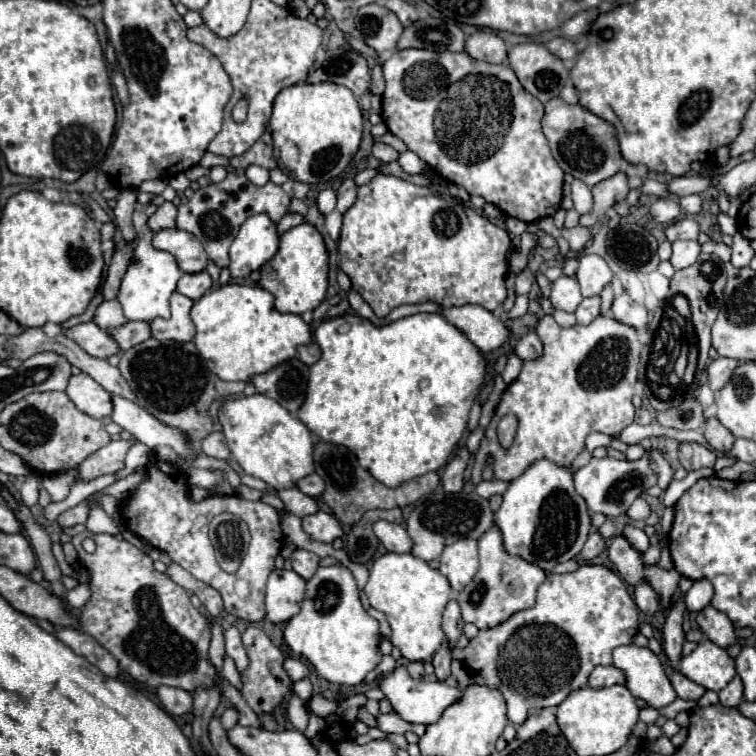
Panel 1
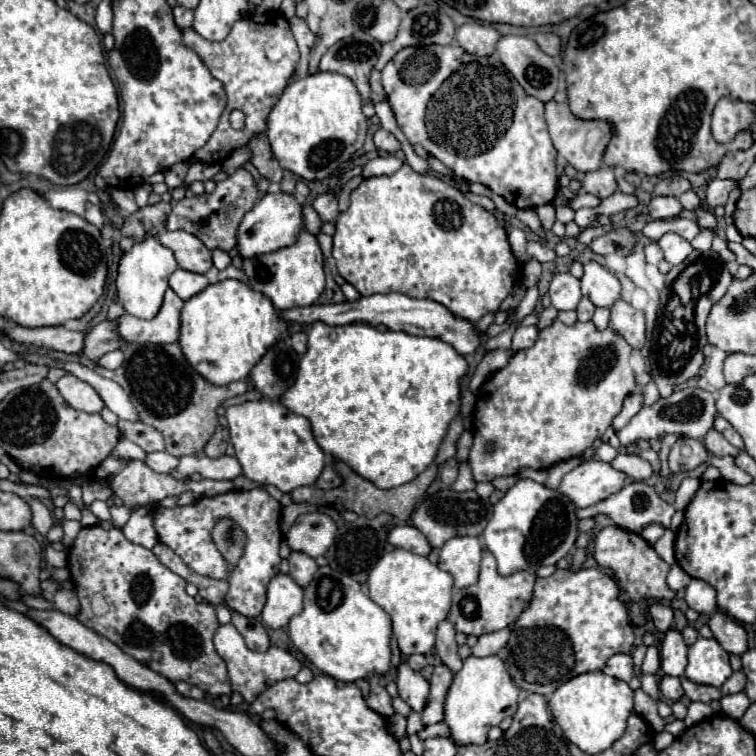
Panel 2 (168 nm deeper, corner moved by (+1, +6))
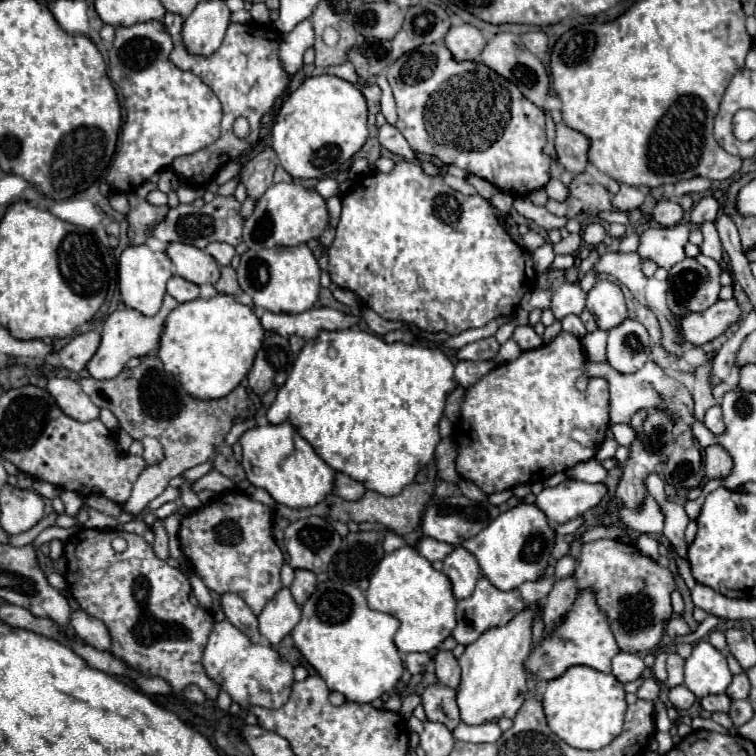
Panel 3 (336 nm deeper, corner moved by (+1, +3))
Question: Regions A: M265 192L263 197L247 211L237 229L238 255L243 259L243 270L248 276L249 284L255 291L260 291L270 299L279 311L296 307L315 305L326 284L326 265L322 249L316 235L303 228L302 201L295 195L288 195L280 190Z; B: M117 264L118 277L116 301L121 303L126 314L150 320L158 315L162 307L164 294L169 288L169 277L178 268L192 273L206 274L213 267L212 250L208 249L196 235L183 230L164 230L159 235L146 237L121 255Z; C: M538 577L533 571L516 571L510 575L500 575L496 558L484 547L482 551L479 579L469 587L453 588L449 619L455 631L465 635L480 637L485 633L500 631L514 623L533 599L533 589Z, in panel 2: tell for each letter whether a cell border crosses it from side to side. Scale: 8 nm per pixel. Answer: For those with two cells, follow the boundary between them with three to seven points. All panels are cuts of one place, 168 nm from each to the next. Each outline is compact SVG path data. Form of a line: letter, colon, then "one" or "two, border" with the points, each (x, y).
A: two, border (302, 227), (292, 244), (243, 260)
B: two, border (156, 236), (173, 253), (179, 267)
C: one

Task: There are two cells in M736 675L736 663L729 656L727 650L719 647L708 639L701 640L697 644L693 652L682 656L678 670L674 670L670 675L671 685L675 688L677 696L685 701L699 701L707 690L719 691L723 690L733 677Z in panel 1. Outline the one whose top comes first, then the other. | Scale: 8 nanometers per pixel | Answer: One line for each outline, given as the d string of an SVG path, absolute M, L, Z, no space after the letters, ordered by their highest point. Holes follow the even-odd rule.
M704 639L693 652L682 656L679 670L694 683L719 694L735 677L736 663L727 650Z
M674 670L670 675L671 685L675 688L677 696L685 701L699 701L703 695L707 692L708 689L694 683L688 677L685 677L680 670Z

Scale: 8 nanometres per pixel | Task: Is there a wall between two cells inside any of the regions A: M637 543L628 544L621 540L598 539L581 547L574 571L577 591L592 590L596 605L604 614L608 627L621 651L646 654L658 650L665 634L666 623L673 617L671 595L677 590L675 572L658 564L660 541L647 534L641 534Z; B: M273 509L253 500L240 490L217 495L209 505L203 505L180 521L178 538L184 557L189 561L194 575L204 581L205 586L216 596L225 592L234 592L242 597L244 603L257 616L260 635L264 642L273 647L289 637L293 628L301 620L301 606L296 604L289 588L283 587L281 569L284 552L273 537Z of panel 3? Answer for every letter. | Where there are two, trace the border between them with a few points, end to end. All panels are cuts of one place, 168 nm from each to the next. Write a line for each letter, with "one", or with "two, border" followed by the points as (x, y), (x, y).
A: two, border (634, 545), (645, 554), (656, 561)
B: two, border (282, 586), (265, 604), (257, 617)

